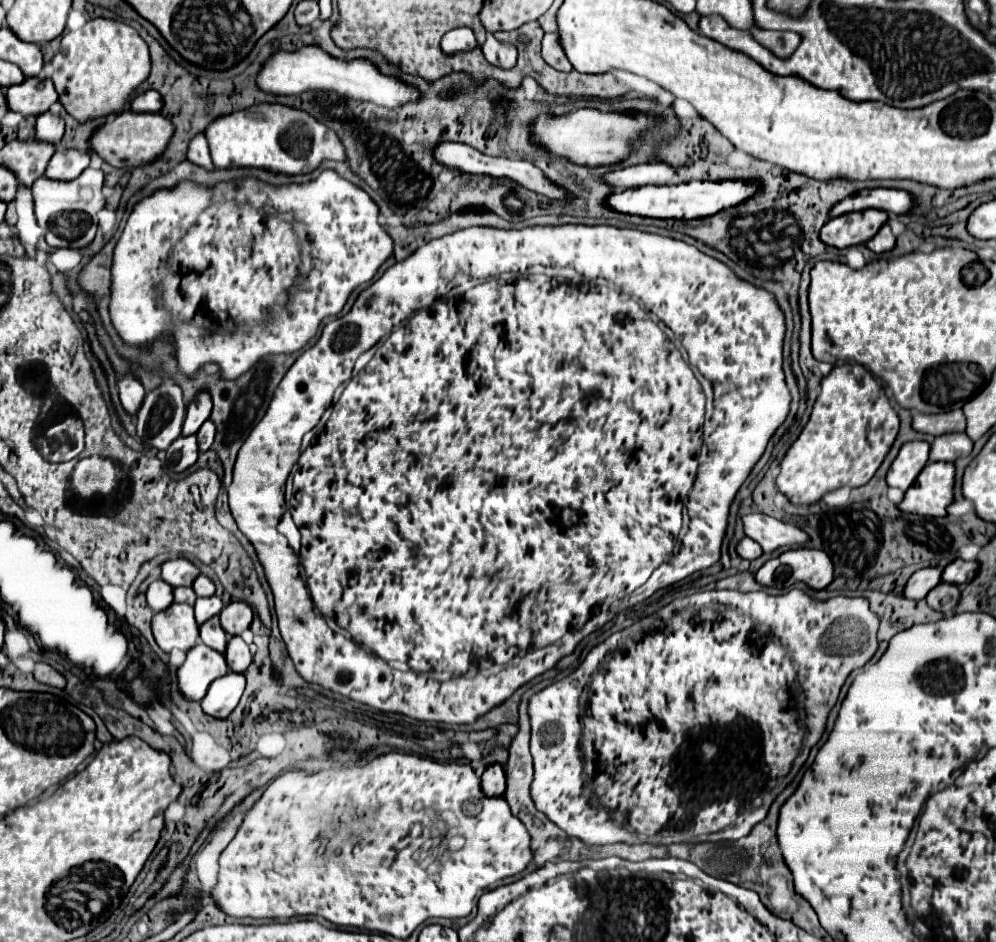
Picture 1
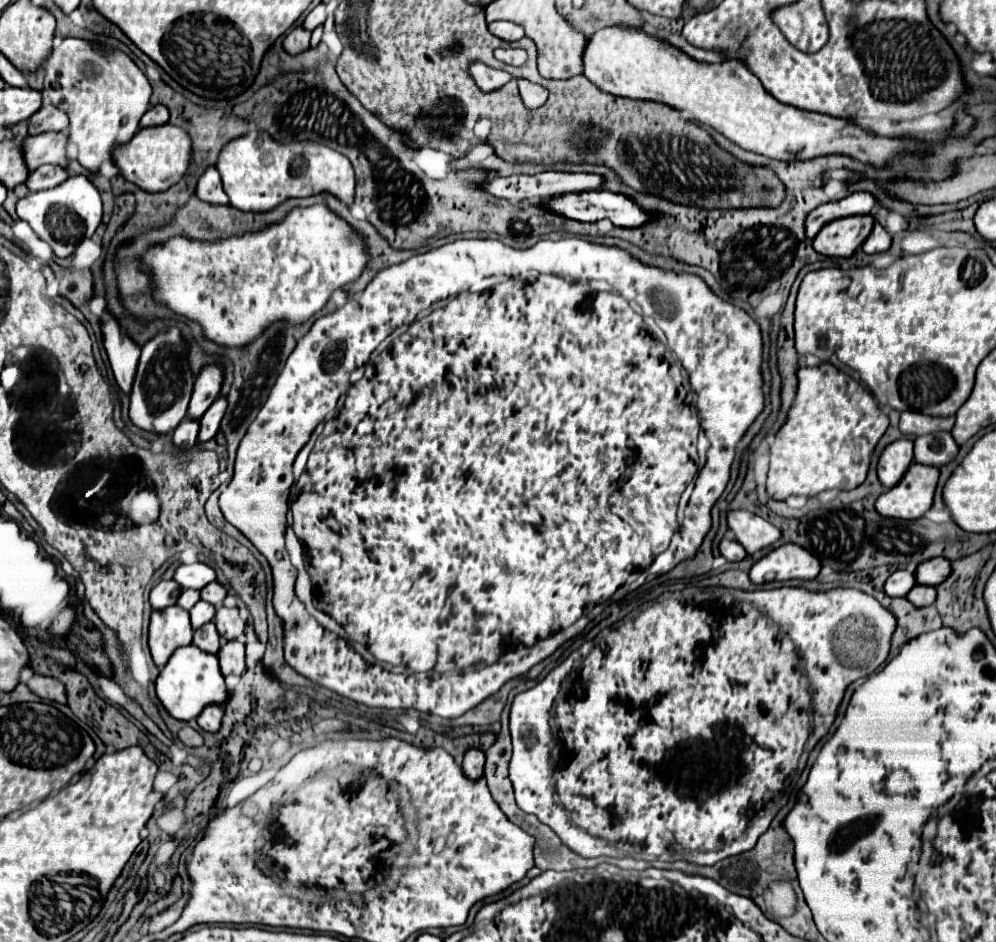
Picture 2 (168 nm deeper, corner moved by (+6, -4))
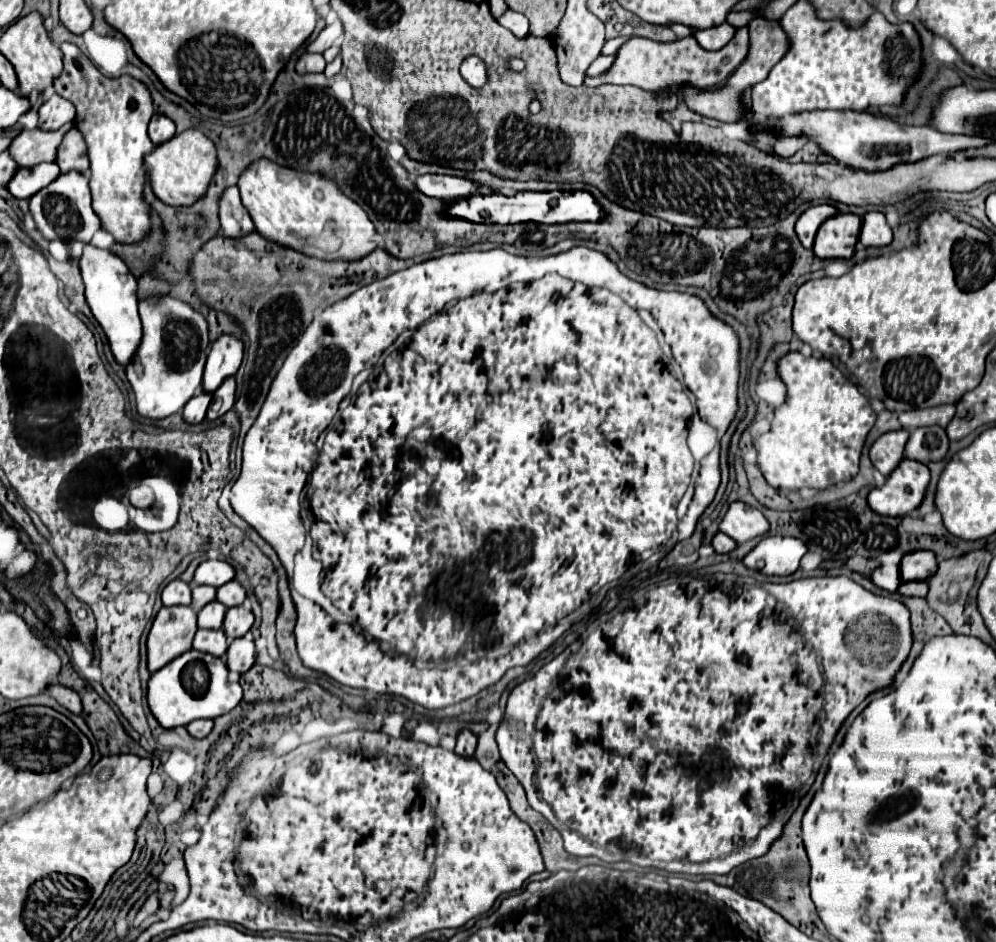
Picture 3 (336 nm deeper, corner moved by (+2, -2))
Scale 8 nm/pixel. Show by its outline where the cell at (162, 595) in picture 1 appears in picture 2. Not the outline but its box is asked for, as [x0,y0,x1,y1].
[149,580,181,610]

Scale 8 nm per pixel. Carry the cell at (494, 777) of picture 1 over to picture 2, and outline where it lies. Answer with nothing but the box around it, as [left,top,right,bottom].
[463,750,485,778]

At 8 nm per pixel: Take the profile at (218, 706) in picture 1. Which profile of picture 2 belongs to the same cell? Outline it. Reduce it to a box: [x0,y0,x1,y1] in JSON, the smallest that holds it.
[197,708,223,732]

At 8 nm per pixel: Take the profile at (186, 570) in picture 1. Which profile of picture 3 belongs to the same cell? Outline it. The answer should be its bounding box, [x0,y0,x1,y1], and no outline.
[193,560,235,588]

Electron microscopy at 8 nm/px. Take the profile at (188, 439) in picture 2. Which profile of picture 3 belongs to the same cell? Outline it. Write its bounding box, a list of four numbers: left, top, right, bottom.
[183,394,211,424]

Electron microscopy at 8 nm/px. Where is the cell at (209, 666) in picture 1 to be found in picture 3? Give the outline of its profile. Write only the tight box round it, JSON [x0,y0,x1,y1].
[147,650,241,728]

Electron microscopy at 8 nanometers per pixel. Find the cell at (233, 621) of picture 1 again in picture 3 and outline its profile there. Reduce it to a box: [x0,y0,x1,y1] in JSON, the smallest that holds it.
[223,606,253,640]

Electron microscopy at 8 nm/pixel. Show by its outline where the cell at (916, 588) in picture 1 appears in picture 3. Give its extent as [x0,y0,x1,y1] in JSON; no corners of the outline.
[871,566,903,592]

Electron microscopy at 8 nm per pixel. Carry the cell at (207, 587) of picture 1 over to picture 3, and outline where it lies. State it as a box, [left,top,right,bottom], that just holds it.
[217,580,245,608]

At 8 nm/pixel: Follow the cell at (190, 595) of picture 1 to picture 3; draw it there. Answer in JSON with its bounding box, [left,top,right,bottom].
[191,586,217,612]

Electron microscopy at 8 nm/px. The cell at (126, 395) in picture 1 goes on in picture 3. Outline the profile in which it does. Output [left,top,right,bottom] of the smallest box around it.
[79,244,143,368]

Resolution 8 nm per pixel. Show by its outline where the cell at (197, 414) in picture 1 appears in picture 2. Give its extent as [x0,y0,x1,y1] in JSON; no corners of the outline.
[187,364,225,416]

